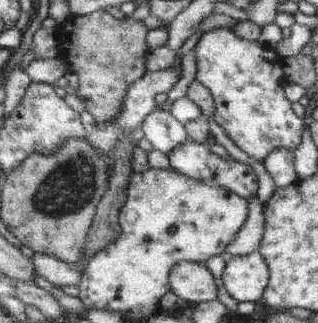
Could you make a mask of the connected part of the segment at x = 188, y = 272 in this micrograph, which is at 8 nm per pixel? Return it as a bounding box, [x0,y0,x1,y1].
[170,261,217,304]

